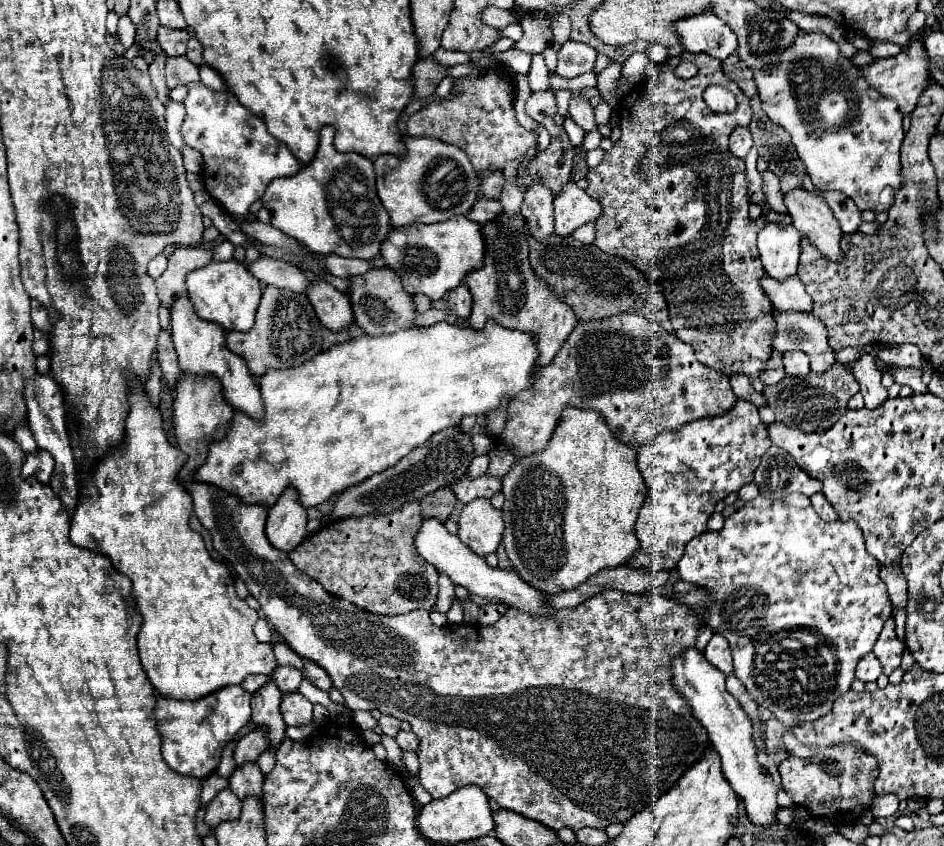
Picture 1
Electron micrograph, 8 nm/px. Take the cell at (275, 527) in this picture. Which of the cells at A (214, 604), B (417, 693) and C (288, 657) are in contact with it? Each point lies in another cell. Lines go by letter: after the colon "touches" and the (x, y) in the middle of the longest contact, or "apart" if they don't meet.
A: apart
B: touches (267, 536)
C: apart

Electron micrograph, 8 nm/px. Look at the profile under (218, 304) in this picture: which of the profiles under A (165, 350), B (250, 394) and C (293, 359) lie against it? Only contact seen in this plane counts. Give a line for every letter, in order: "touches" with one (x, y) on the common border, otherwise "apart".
A: apart
B: touches (201, 317)
C: touches (254, 317)

